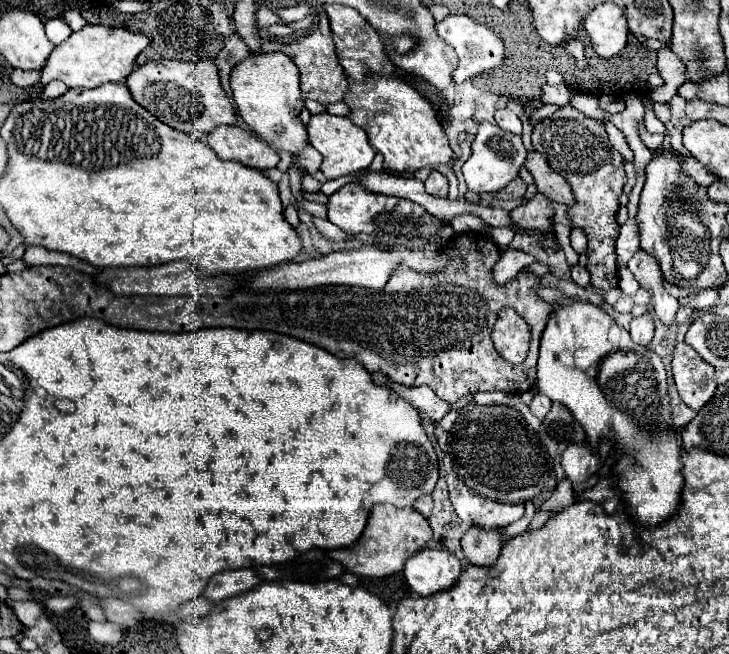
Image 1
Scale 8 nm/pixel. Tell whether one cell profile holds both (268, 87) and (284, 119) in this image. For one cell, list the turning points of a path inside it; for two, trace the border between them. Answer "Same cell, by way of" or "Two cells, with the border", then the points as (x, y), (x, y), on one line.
Same cell, by way of (272, 104)

